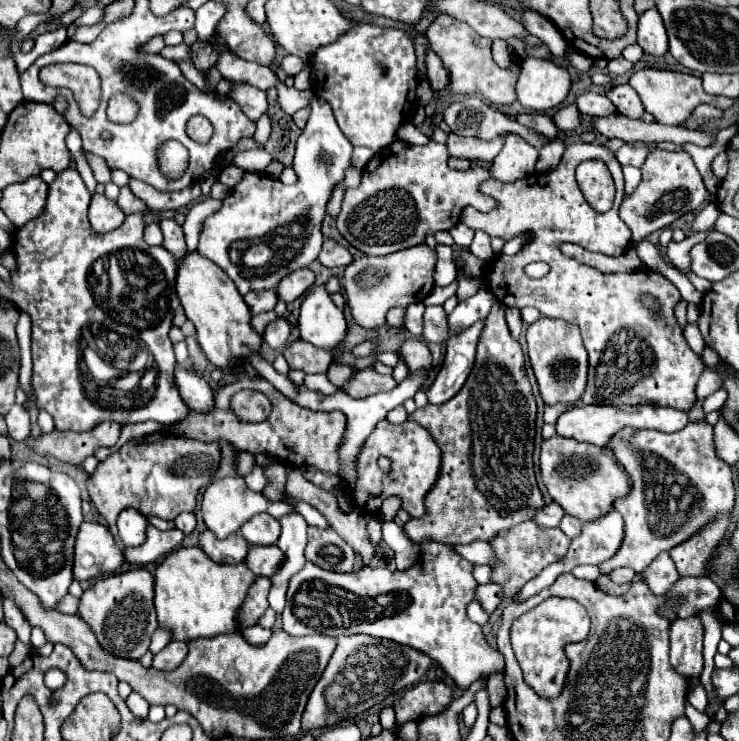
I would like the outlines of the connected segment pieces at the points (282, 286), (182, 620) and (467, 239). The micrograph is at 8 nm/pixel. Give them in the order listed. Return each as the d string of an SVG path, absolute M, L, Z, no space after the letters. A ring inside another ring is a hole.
M311 269L293 271L293 275L287 275L285 279L281 279L281 283L275 289L279 301L285 301L285 303L295 301L313 285L313 281L315 281L315 273Z
M181 547L171 551L153 571L155 577L155 609L159 625L173 631L173 639L193 641L197 637L213 637L233 633L235 617L255 575L245 563L215 563L199 547Z
M459 223L457 227L453 227L453 231L449 231L449 233L453 235L455 245L461 247L461 249L467 249L471 245L471 241L473 241L473 235L475 235L475 231L469 229L469 227L465 227L463 223Z

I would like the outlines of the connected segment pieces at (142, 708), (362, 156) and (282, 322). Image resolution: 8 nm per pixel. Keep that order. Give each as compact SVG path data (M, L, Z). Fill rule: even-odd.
M131 693L127 697L127 707L129 711L135 715L135 717L147 717L147 711L149 711L149 703L145 703L145 699L137 693Z
M354 147L352 155L353 166L358 169L365 168L374 155L375 153L367 147Z
M279 317L275 321L271 321L267 327L265 327L265 333L263 333L263 339L265 343L271 347L271 349L283 349L287 339L289 339L289 333L291 333L291 325L285 317Z

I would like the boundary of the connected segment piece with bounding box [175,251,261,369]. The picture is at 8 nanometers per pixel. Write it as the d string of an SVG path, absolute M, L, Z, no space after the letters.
M197 251L187 253L183 261L177 261L175 287L187 319L193 321L197 329L197 341L215 367L229 369L231 365L247 357L249 347L261 347L261 337L249 325L251 313L247 303L239 295L233 281L225 275L225 271L221 271L211 259L205 259Z

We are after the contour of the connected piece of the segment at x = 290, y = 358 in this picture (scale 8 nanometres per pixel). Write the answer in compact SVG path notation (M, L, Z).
M297 339L285 347L283 357L287 359L289 367L303 369L305 373L327 373L331 365L331 351L321 351L321 347L313 347L303 339Z

